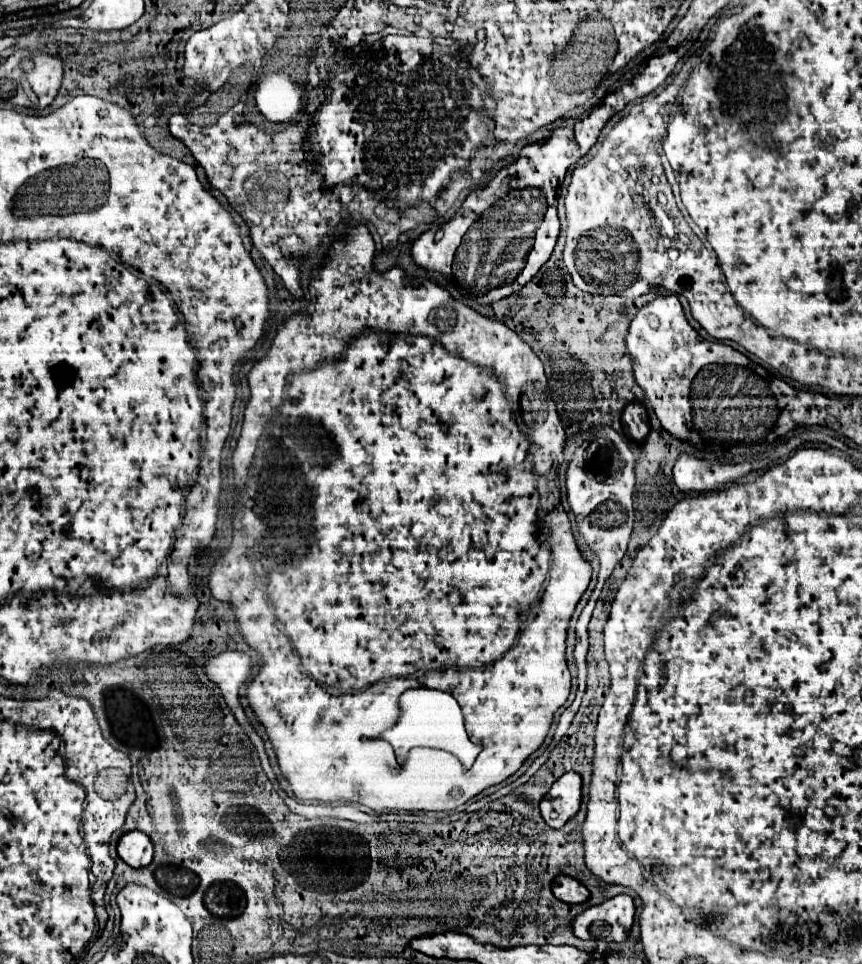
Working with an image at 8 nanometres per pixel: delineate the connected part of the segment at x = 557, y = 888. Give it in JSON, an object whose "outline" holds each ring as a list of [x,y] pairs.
{"outline":[[[558,875],[552,881],[552,893],[564,903],[584,903],[590,897],[588,889],[568,875]]]}

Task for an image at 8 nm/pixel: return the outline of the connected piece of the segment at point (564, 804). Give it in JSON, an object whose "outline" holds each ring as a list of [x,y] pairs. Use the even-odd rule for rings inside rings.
{"outline":[[[564,773],[548,791],[548,795],[540,803],[540,813],[544,821],[560,829],[570,817],[576,815],[582,799],[582,779],[578,773]]]}

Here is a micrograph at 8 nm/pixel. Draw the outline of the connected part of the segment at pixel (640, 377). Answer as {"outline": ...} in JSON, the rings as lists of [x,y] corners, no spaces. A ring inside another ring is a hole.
{"outline":[[[676,295],[658,297],[652,303],[644,305],[630,323],[626,345],[634,361],[636,383],[644,389],[646,399],[658,413],[656,417],[660,419],[662,427],[682,441],[686,441],[692,431],[692,417],[688,423],[688,415],[692,415],[690,385],[696,373],[708,363],[750,363],[746,355],[734,351],[732,347],[724,343],[712,343],[700,337],[688,323]]]}

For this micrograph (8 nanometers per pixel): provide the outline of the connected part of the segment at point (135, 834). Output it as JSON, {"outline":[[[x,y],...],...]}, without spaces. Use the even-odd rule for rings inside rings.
{"outline":[[[138,829],[128,831],[118,841],[118,855],[130,867],[146,867],[152,861],[152,841]]]}

